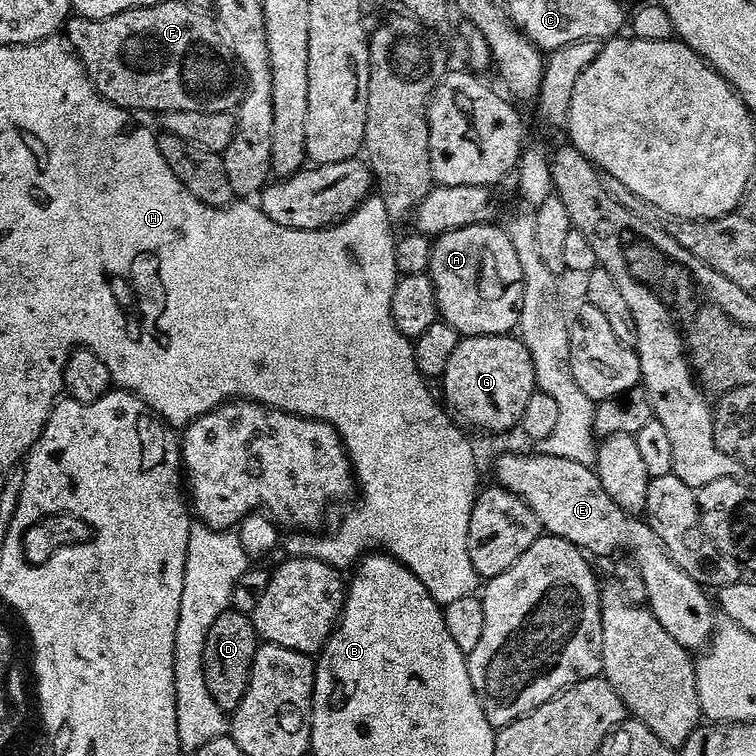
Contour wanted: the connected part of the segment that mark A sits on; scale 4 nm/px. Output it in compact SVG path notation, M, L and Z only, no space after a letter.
M485 222L483 224L467 224L458 230L450 230L444 232L440 236L432 240L432 253L430 254L430 262L428 263L428 275L431 276L434 282L434 294L438 302L438 310L440 311L439 319L444 320L450 326L454 326L454 330L460 333L461 337L465 336L502 336L511 333L517 327L519 322L520 305L523 298L523 274L521 263L518 262L518 257L514 254L514 246L511 245L511 240L508 237L507 231L503 227L495 228L495 223Z

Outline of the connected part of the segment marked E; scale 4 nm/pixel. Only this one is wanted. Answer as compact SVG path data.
M532 450L508 452L496 460L495 483L521 496L538 514L540 527L549 536L560 536L593 557L615 557L619 548L628 548L627 555L635 560L642 582L646 582L647 607L662 622L662 630L689 650L699 649L709 639L714 628L709 593L675 564L647 519L633 518L606 494L595 467Z

